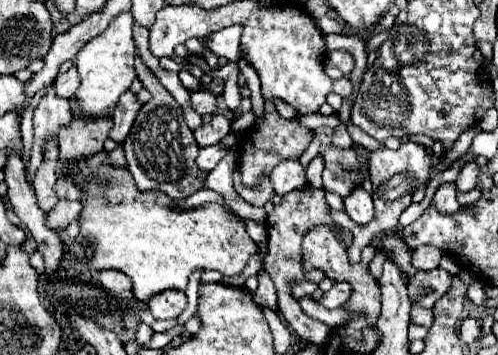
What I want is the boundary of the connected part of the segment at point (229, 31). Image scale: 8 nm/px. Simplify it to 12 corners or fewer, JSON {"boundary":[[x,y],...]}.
{"boundary":[[228,26],[204,48],[228,60],[240,60],[240,26]]}

